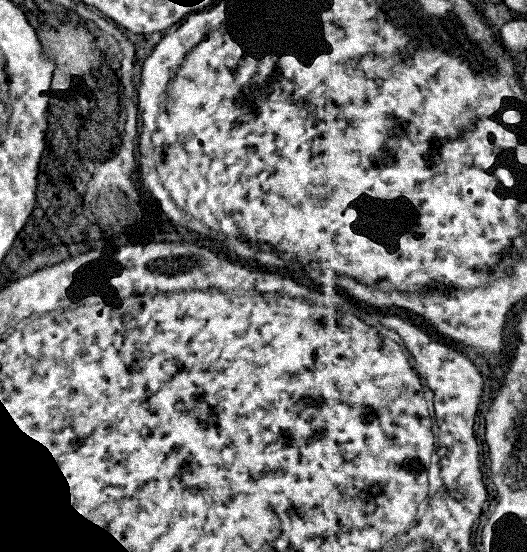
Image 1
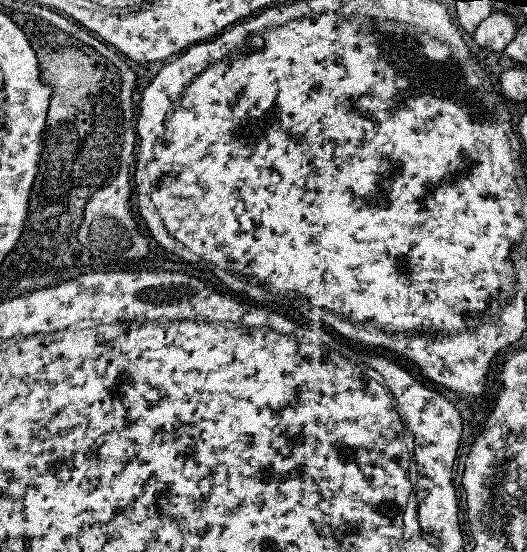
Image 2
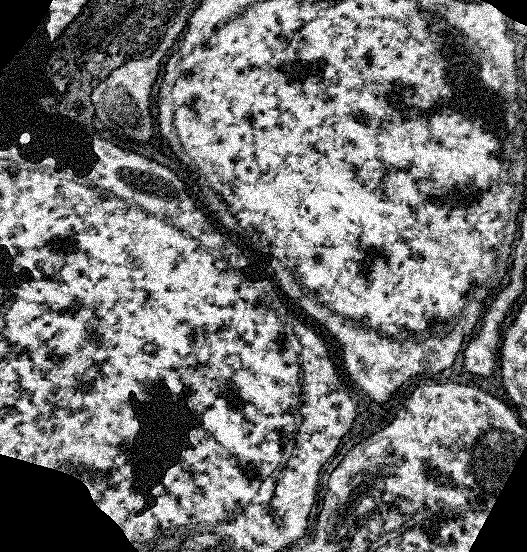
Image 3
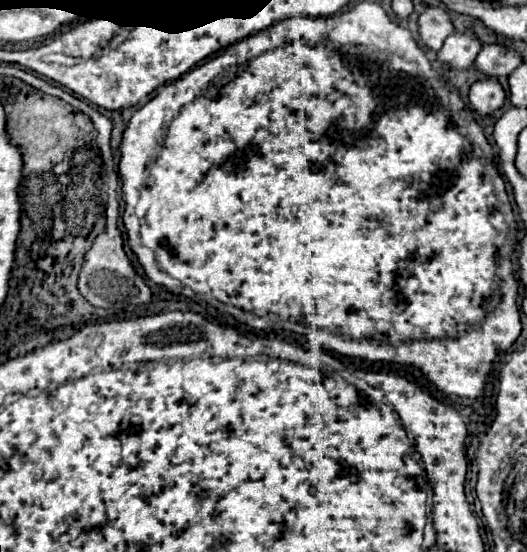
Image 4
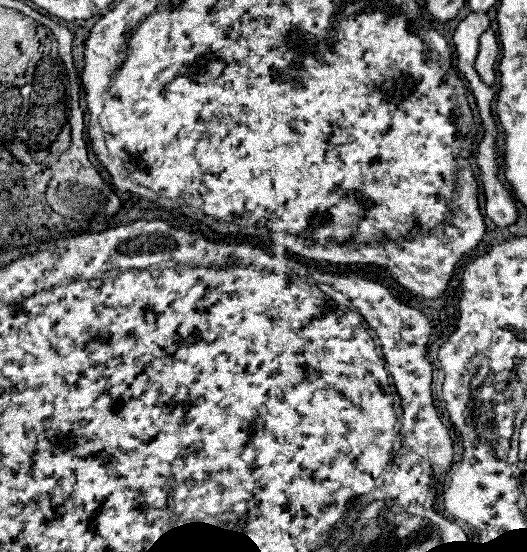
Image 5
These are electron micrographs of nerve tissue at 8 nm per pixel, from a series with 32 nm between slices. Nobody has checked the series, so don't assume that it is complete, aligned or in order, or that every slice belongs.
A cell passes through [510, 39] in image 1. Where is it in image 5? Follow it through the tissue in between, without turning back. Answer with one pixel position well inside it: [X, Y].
[445, 2]

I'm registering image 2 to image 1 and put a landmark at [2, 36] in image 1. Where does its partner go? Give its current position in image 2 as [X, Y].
[3, 56]

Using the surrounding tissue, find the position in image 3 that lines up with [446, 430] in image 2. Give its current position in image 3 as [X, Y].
[336, 425]

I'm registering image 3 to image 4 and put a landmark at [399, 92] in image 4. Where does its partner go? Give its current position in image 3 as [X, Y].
[472, 97]

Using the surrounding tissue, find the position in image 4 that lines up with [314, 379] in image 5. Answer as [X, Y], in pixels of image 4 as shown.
[347, 473]

